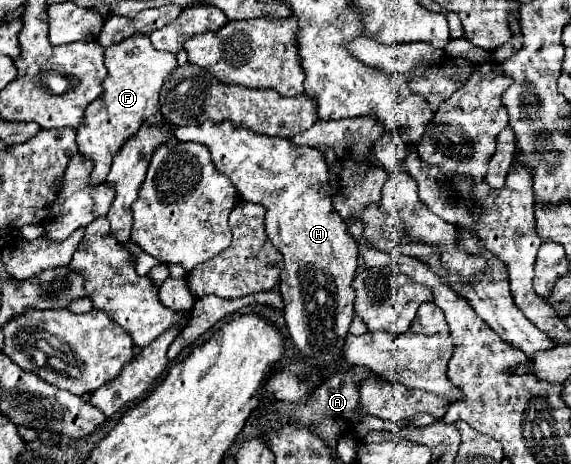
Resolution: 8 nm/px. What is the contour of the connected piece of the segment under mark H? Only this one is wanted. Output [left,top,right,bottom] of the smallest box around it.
[174,120,358,372]

